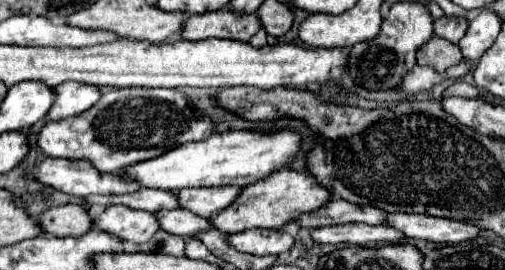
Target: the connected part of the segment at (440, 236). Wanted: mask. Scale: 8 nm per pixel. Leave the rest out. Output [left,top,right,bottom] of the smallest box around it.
[387,213,483,243]

